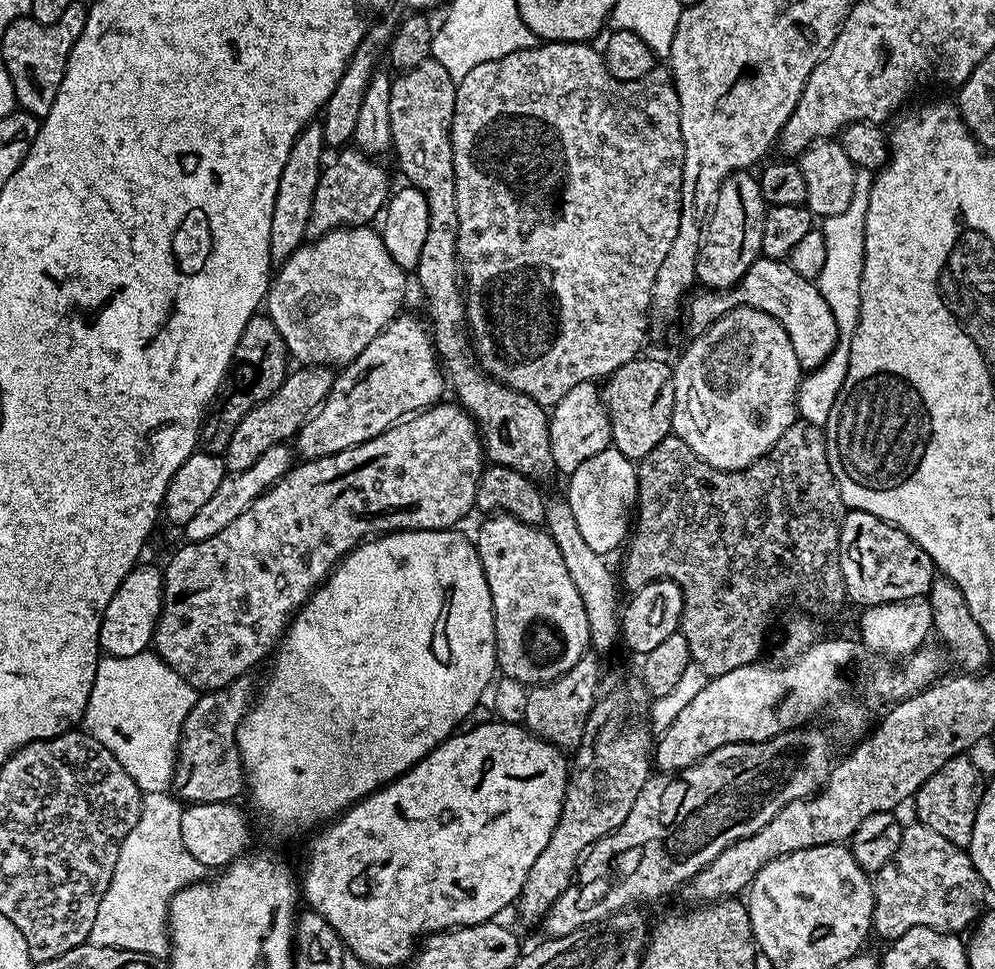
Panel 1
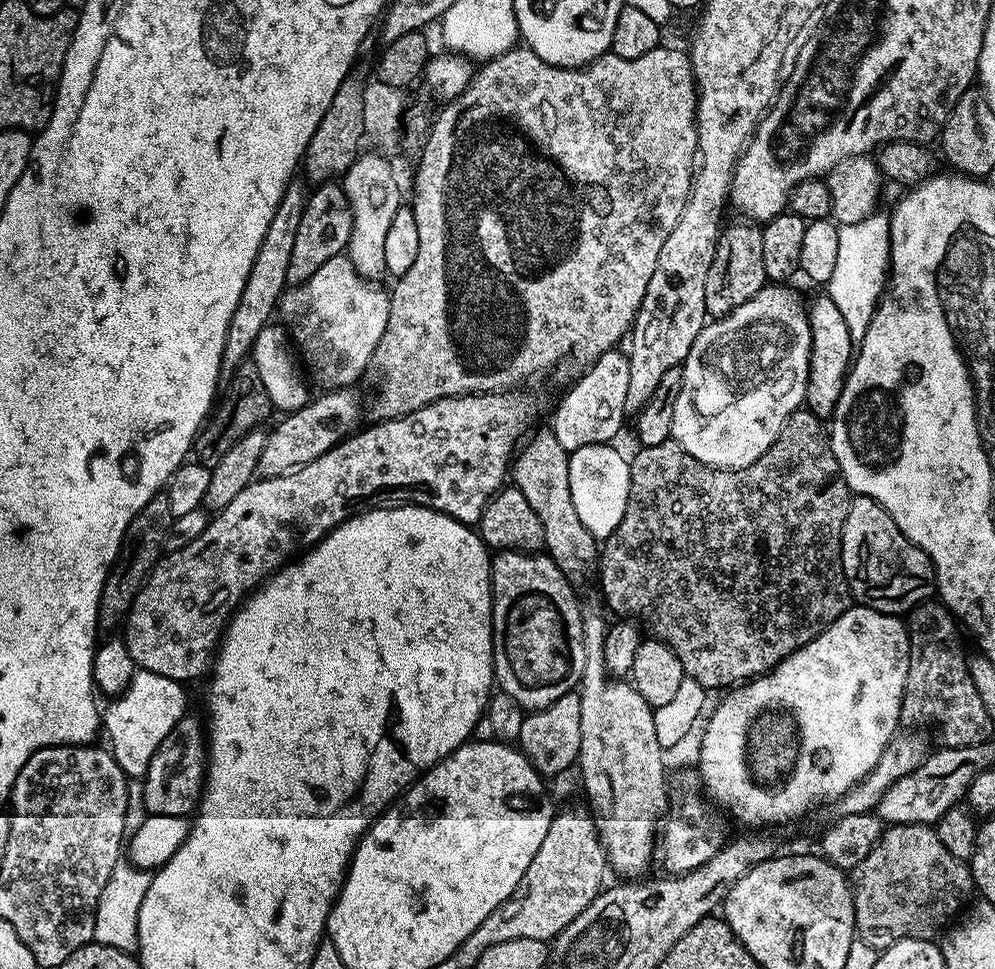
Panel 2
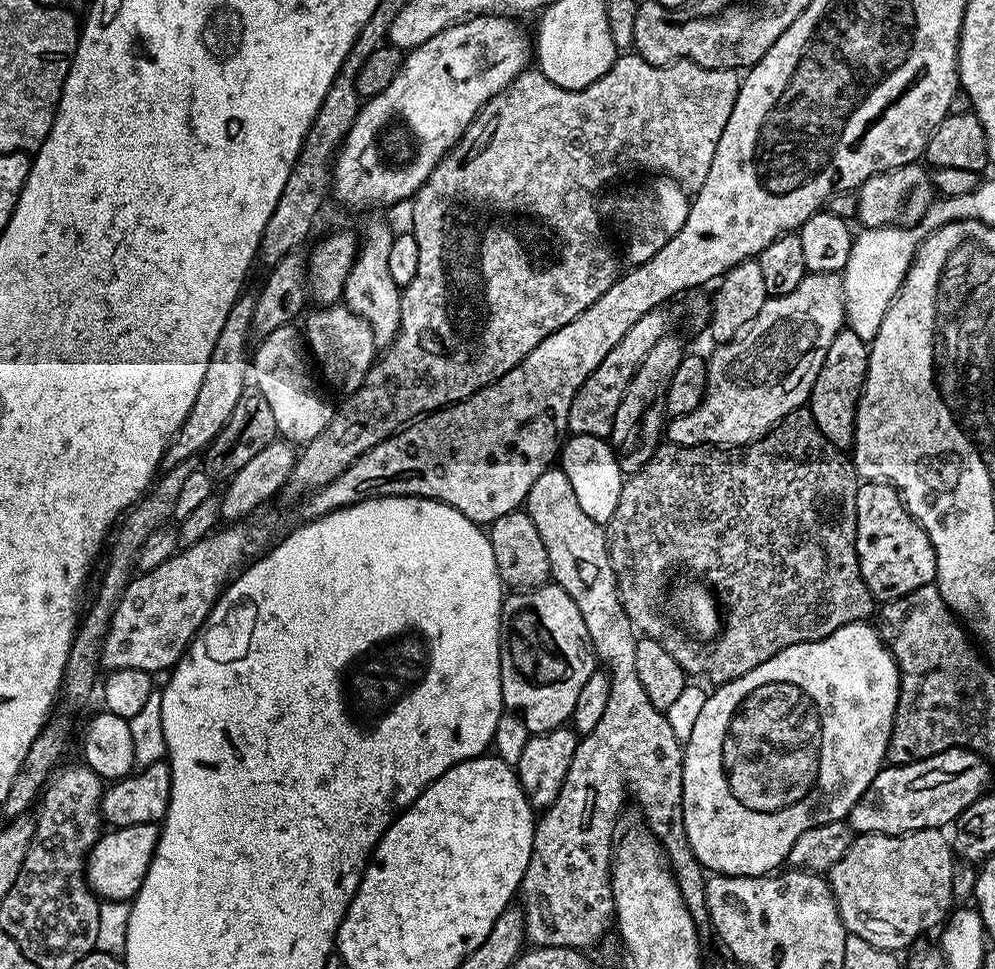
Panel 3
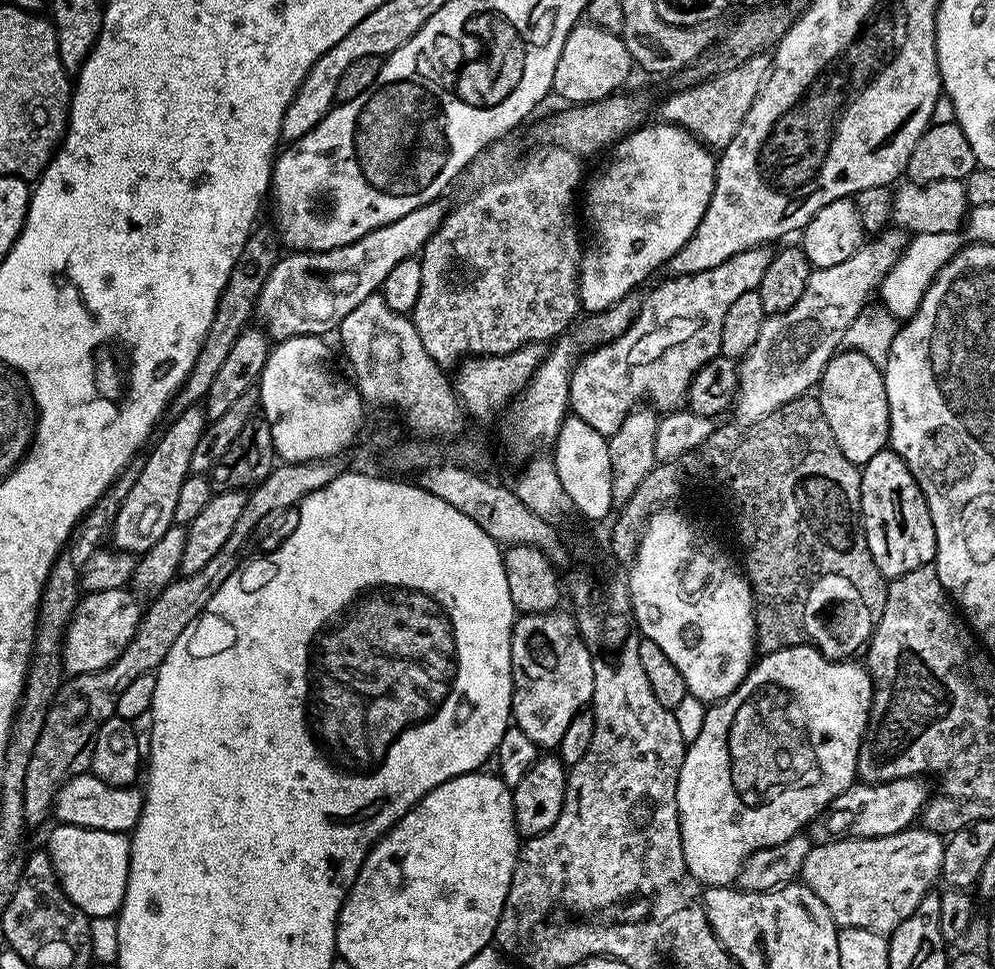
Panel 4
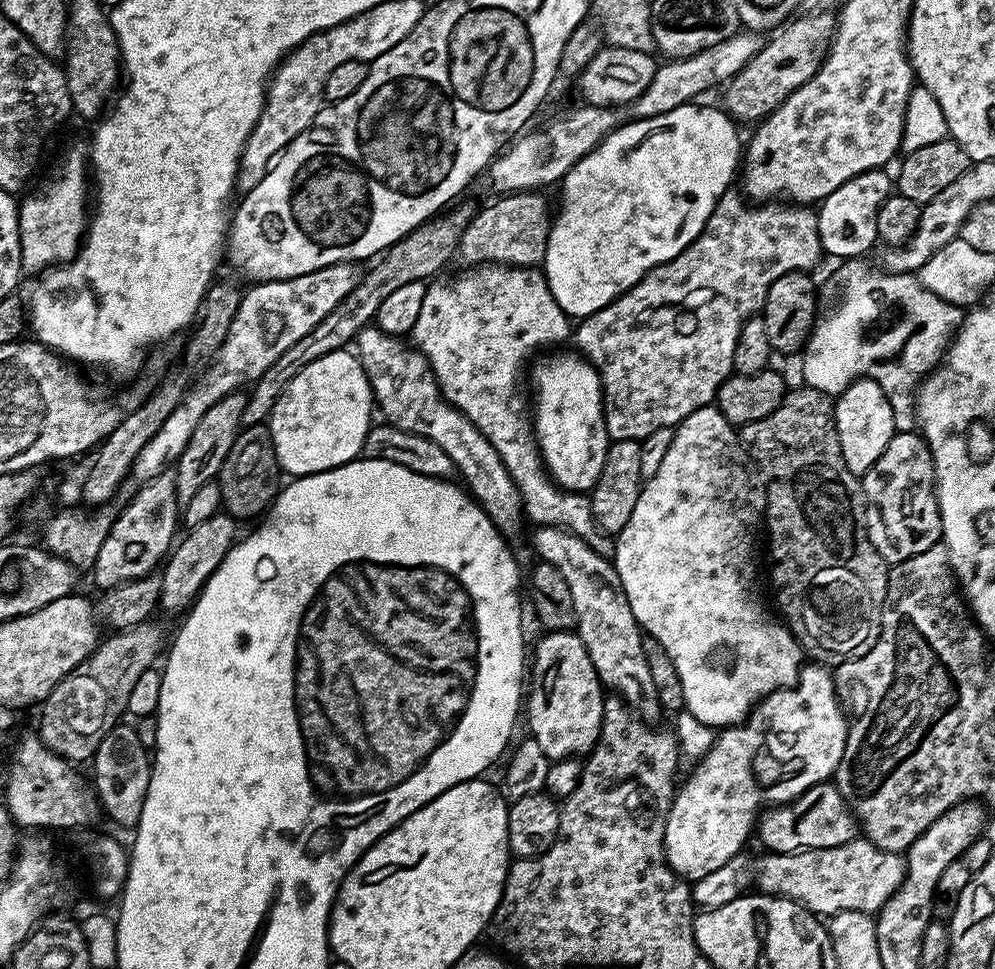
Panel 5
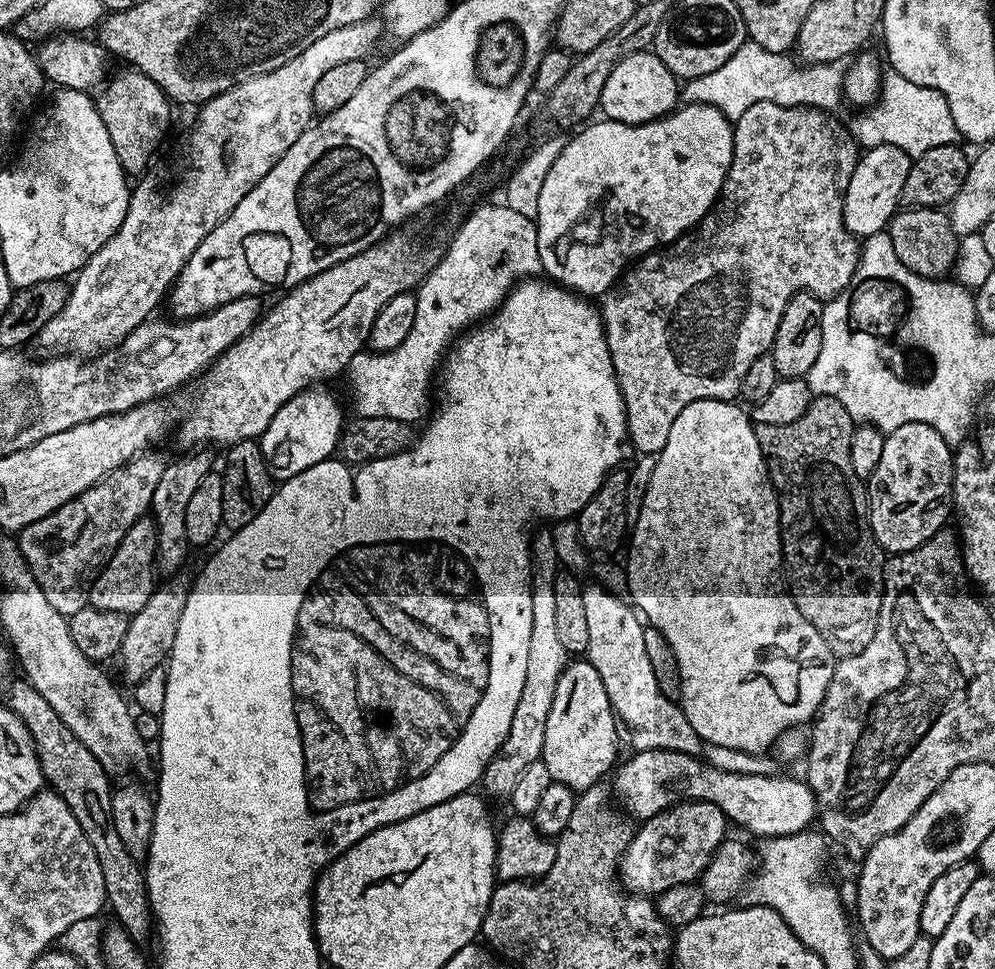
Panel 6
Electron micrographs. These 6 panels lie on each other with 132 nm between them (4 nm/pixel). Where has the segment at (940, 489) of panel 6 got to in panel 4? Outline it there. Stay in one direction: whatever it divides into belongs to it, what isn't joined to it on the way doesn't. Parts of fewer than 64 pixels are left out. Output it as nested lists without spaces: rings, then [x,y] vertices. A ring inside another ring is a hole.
[[[891,450],[874,454],[870,462],[866,462],[860,473],[860,518],[866,534],[866,546],[874,558],[874,566],[885,578],[895,578],[902,574],[910,574],[910,570],[918,570],[918,566],[932,564],[936,558],[936,535],[934,522],[930,518],[930,510],[926,506],[923,490],[918,486],[914,474],[906,466],[906,462]]]

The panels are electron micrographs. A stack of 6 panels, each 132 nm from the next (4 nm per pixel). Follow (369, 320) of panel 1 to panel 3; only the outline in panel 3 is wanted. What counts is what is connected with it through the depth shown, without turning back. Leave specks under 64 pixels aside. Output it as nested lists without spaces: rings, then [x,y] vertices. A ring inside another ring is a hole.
[[[340,302],[317,309],[317,312],[309,311],[303,317],[304,324],[302,323],[302,336],[310,349],[314,364],[316,359],[315,367],[318,372],[320,367],[325,382],[330,387],[337,388],[340,394],[358,390],[366,382],[366,374],[378,359],[378,349],[370,326],[357,312],[352,312]]]

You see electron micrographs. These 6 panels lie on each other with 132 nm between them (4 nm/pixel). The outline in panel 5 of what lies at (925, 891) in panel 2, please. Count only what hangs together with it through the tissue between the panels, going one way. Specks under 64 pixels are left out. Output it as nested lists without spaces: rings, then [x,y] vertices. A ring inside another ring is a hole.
[[[857,838],[842,846],[823,848],[822,850],[804,850],[803,852],[768,852],[754,868],[754,884],[761,893],[769,896],[785,896],[795,904],[801,904],[809,912],[815,912],[821,918],[831,918],[842,910],[858,910],[875,914],[887,902],[896,887],[900,885],[904,874],[905,857],[899,852],[883,852],[869,840]]]

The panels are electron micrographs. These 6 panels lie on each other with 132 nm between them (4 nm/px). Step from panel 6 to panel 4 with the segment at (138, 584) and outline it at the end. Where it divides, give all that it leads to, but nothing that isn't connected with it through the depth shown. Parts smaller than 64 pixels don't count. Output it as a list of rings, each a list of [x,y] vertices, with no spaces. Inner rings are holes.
[[[197,406],[187,408],[175,419],[164,433],[159,433],[160,441],[158,436],[155,443],[147,449],[148,457],[146,452],[140,464],[138,482],[130,486],[130,494],[126,494],[122,510],[118,510],[111,543],[121,552],[143,554],[150,550],[150,546],[154,546],[154,542],[158,542],[158,538],[162,538],[162,534],[166,534],[168,528],[173,527],[178,490],[182,490],[182,482],[186,482],[186,478],[192,472],[190,458],[194,454],[194,446],[198,446],[198,438],[202,438],[204,433],[206,413],[203,407]]]

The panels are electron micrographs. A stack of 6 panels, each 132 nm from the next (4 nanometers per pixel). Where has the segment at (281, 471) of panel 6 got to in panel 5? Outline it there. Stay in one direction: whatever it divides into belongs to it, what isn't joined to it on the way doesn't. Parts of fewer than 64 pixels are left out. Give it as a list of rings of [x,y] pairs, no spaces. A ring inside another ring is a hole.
[[[351,351],[331,352],[310,362],[310,366],[294,374],[292,381],[284,387],[284,393],[278,398],[272,408],[272,415],[266,421],[268,429],[272,431],[276,461],[292,478],[318,474],[348,464],[364,451],[366,434],[374,424],[372,412],[374,416],[372,387],[366,378],[364,367]]]

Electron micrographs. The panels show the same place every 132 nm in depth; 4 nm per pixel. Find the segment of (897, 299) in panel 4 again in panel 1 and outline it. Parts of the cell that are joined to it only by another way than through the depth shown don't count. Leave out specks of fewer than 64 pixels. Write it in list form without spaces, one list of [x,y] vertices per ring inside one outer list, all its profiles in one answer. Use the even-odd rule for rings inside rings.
[[[859,169],[854,182],[854,194],[850,198],[850,206],[842,210],[842,214],[823,217],[822,231],[826,238],[826,266],[822,266],[822,274],[818,281],[822,298],[830,302],[830,310],[834,310],[834,322],[838,322],[840,341],[836,344],[835,359],[846,362],[850,358],[850,346],[860,321],[860,283],[864,273],[864,231],[866,230],[866,206],[870,198],[870,190],[874,172],[870,169]]]

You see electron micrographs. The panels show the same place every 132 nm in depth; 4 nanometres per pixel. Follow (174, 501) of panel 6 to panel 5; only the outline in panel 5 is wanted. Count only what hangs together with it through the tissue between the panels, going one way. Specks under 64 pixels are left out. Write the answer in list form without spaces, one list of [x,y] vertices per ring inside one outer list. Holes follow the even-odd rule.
[[[237,390],[226,394],[218,402],[214,402],[214,406],[210,406],[210,410],[206,410],[206,414],[202,414],[202,419],[198,421],[194,434],[190,434],[190,442],[186,442],[186,450],[182,450],[182,454],[174,462],[177,505],[182,506],[186,502],[190,502],[190,497],[200,487],[206,486],[206,482],[219,477],[222,462],[226,458],[226,454],[230,454],[230,446],[234,446],[236,436],[240,433],[242,427],[240,419],[246,410],[247,401],[248,392]]]

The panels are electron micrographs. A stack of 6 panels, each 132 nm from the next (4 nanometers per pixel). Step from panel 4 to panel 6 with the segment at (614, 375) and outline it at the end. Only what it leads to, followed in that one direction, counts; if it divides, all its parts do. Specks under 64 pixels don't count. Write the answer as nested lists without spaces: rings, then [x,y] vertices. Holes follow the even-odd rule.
[[[754,102],[734,122],[732,165],[722,182],[722,190],[709,212],[701,218],[699,224],[677,240],[657,248],[655,252],[641,256],[604,293],[602,297],[604,333],[608,339],[616,381],[620,383],[620,393],[628,415],[628,438],[631,447],[637,448],[637,453],[658,454],[663,450],[674,418],[678,418],[680,411],[690,402],[732,400],[739,393],[740,383],[746,378],[746,370],[750,370],[750,366],[754,366],[758,357],[765,355],[771,349],[778,334],[778,322],[782,322],[782,314],[794,294],[808,292],[811,296],[831,298],[846,290],[850,278],[854,278],[854,270],[860,261],[862,244],[857,237],[846,230],[844,225],[844,191],[850,182],[850,174],[854,174],[858,145],[845,129],[844,133],[828,116],[831,115],[822,108],[787,108],[778,106],[774,102]]]

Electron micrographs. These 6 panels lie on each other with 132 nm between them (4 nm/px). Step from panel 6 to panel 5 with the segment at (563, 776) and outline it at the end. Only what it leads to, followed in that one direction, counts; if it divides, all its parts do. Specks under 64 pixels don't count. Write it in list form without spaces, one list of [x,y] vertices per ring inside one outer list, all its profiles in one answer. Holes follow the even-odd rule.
[[[575,631],[544,634],[536,644],[536,657],[530,660],[526,716],[528,712],[530,739],[542,746],[549,760],[580,758],[592,751],[600,737],[605,699],[605,689],[580,635]]]

